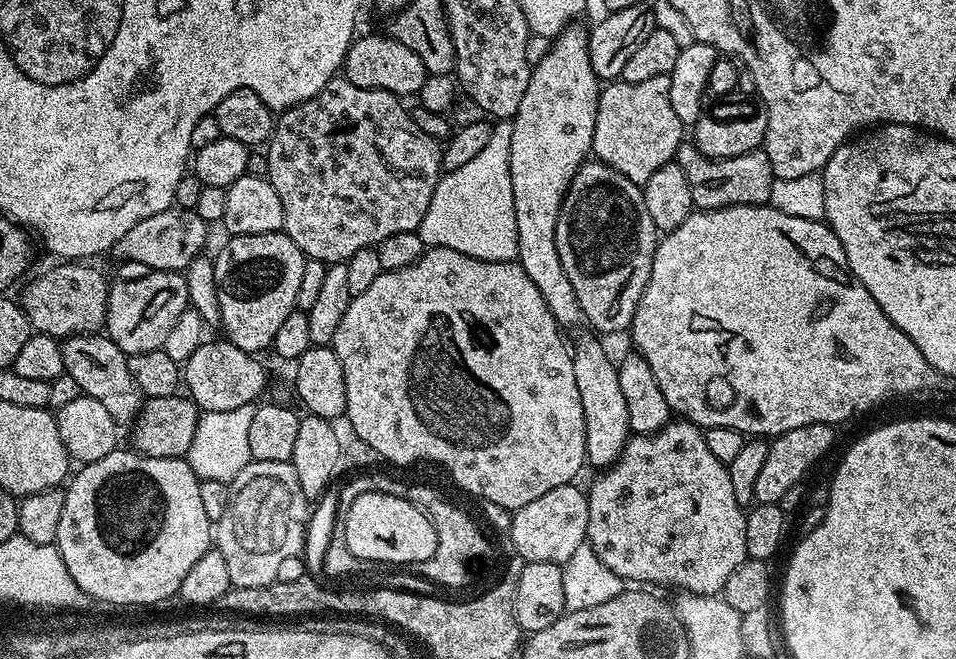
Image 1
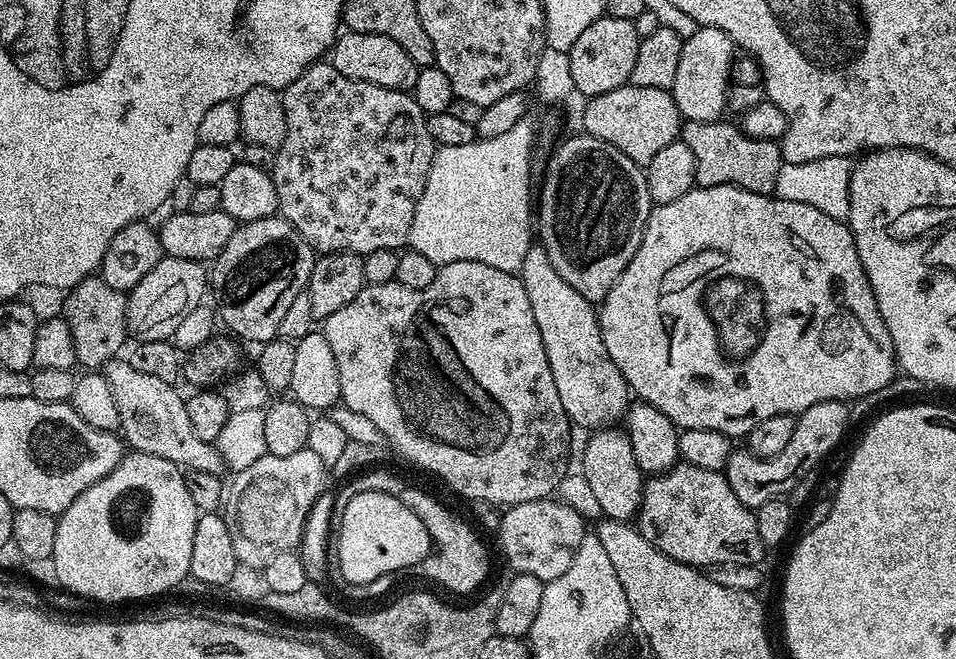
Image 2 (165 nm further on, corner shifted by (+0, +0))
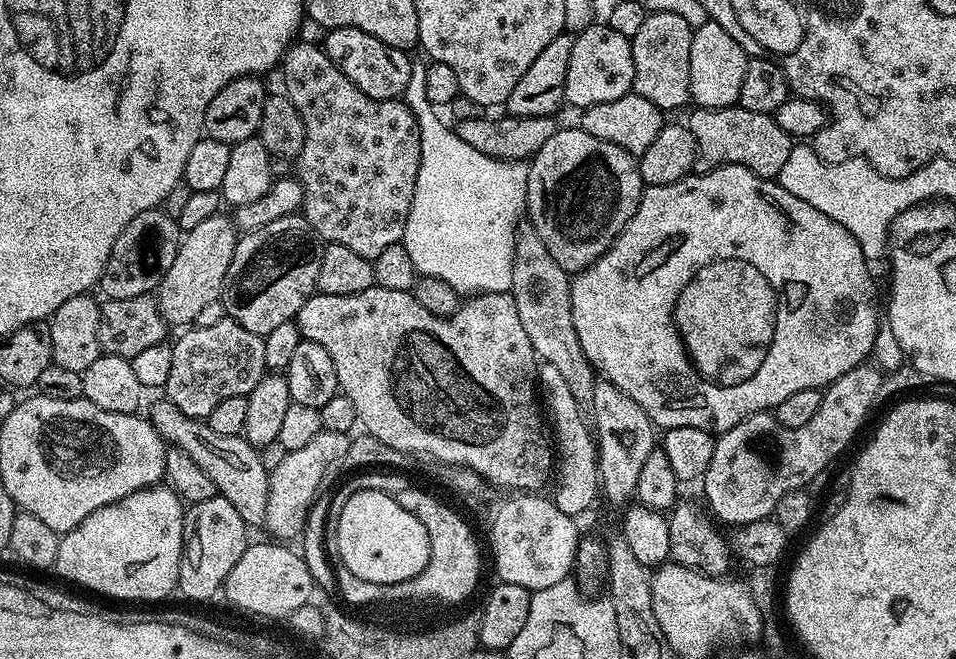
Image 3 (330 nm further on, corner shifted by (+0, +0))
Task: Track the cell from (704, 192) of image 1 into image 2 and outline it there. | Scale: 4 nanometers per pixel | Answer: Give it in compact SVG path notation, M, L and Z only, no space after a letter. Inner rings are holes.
M724 118L710 122L684 120L680 125L679 139L684 140L694 153L697 185L709 188L732 184L735 188L750 190L759 196L772 196L782 163L779 143L745 136L743 127L736 125L735 128L726 121Z

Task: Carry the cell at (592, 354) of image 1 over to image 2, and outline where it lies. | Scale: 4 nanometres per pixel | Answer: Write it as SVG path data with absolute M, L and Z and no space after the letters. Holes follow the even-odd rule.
M600 426L593 432L596 433L584 444L584 480L605 517L631 521L639 513L646 483L638 462L634 462L634 446L630 446L630 438L623 427Z

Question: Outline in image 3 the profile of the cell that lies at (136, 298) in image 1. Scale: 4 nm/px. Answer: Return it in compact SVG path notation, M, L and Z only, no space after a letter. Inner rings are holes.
M231 215L206 218L194 230L183 233L180 249L158 289L160 312L169 325L191 325L205 307L221 299L224 279L234 258L238 229Z

